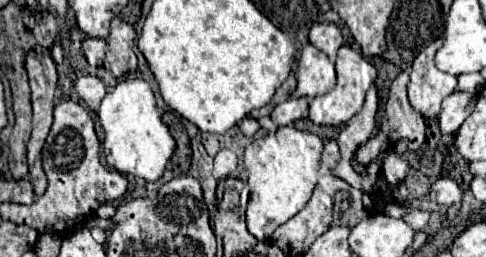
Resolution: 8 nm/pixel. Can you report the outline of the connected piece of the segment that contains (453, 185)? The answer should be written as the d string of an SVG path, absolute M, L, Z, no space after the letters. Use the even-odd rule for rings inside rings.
M439 178L433 186L431 186L431 200L437 202L439 206L453 206L461 202L463 190L459 190L457 182L453 182L451 178Z

